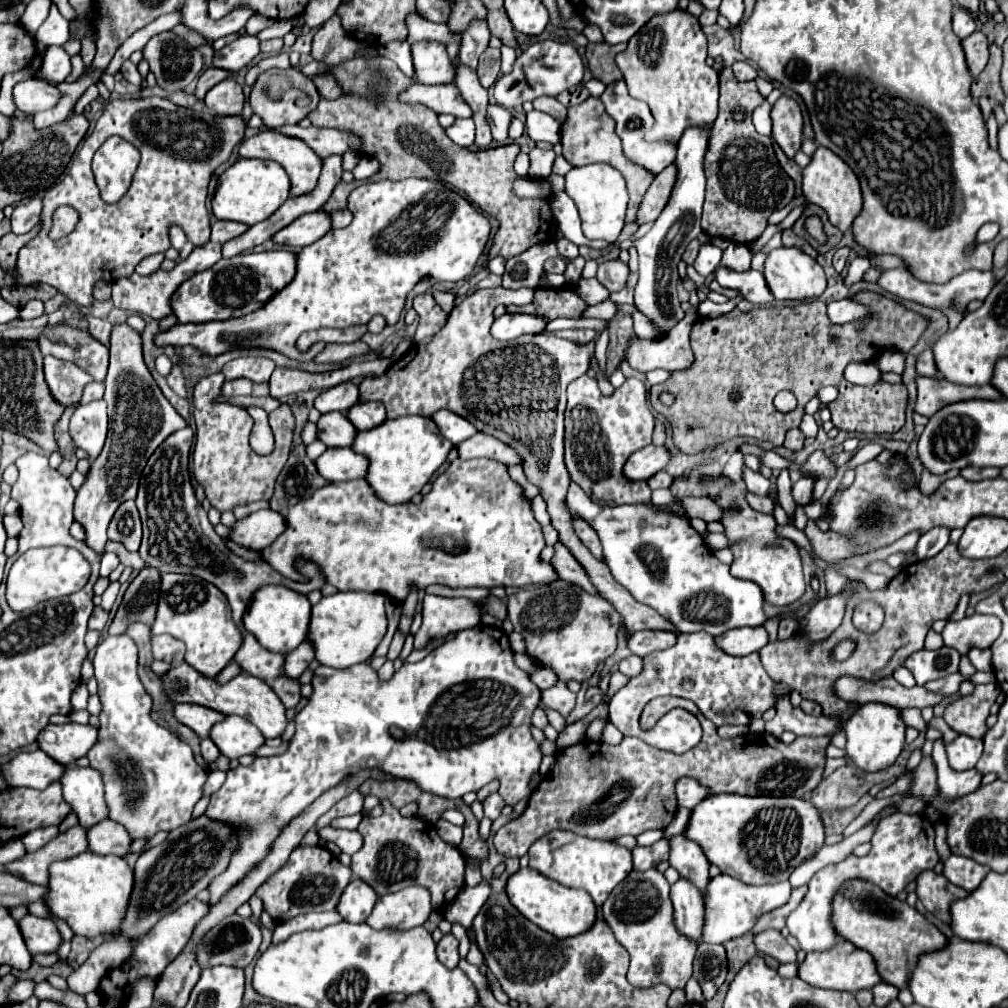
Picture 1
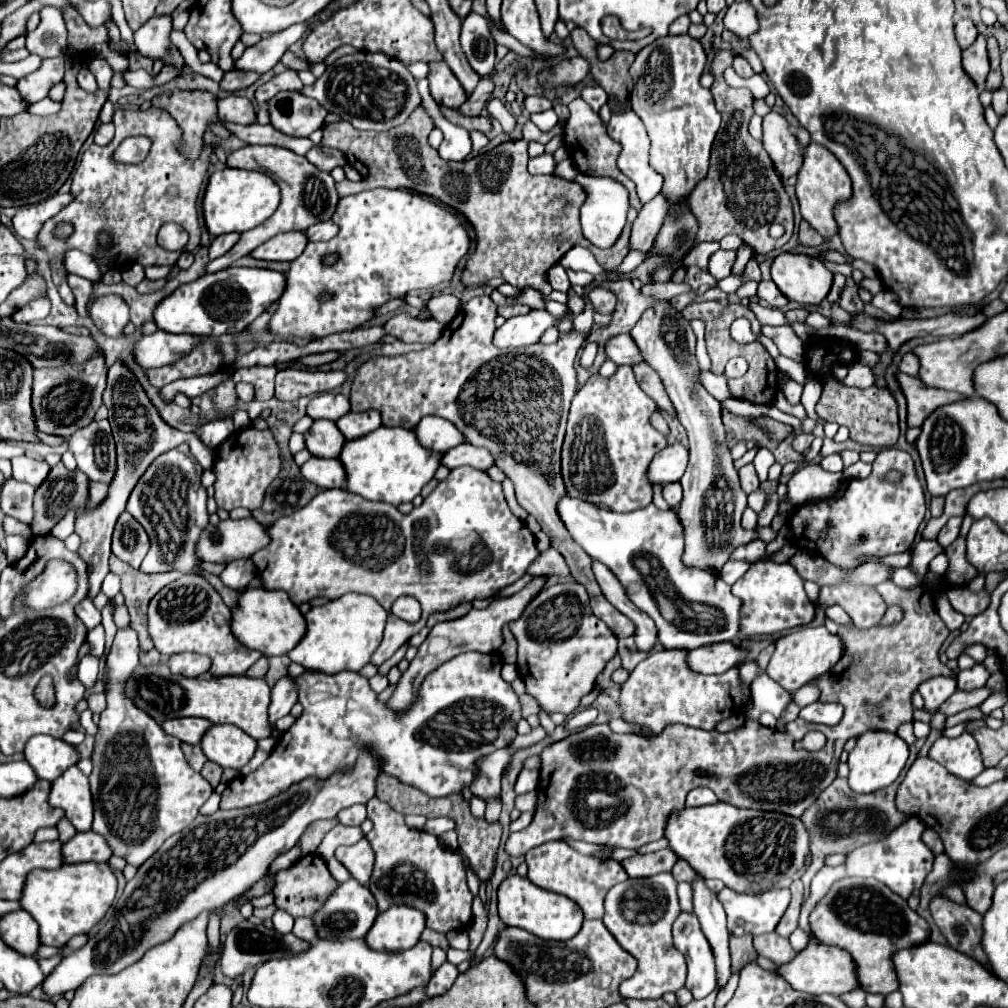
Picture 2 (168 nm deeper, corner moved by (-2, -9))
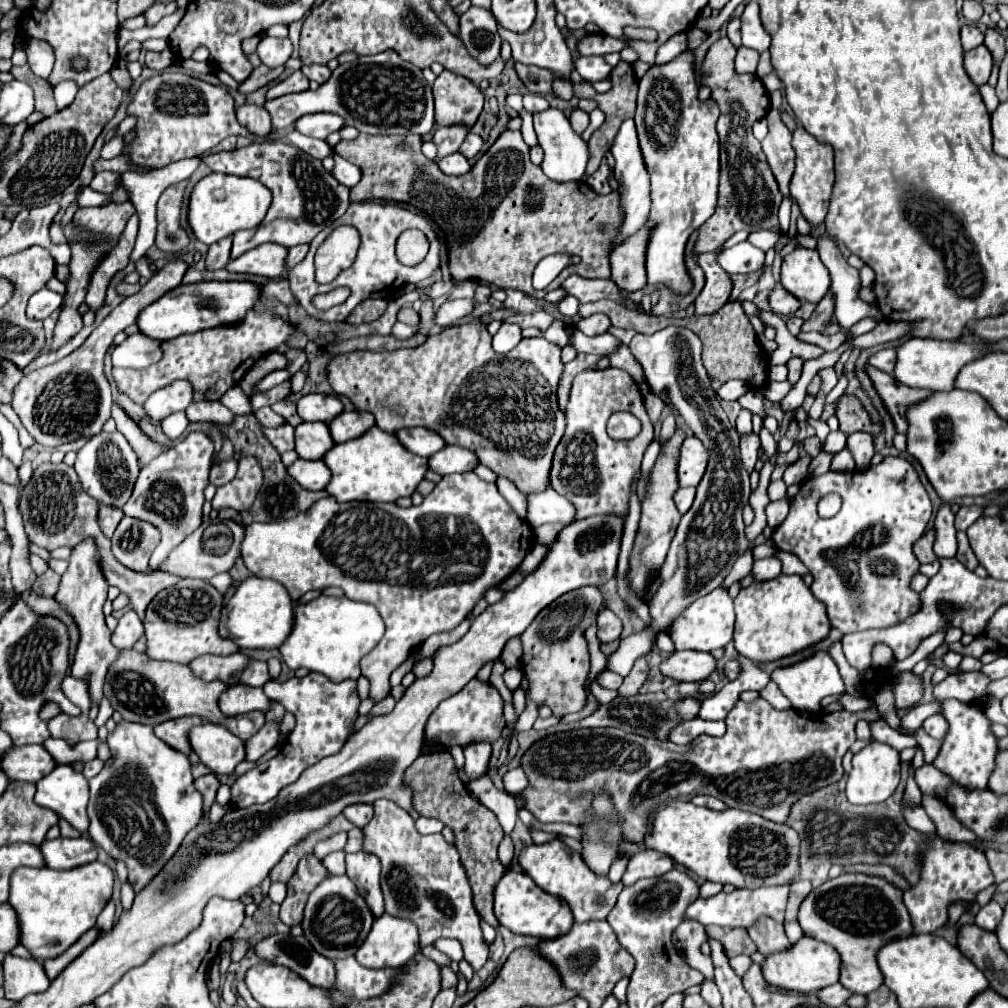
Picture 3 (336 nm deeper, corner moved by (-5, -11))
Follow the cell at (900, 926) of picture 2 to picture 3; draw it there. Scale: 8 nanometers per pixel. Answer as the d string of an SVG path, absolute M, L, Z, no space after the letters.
M840 874L814 888L798 908L798 924L804 936L826 942L840 954L840 984L854 994L870 994L884 978L876 964L876 952L888 942L912 934L912 922L902 902L902 892L878 876Z

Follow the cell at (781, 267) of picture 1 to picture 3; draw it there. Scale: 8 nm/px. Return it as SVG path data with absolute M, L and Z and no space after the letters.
M796 248L784 256L780 284L800 302L818 304L830 290L830 274L816 250Z

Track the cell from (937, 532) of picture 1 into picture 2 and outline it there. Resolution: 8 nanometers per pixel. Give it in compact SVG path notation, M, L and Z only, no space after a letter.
M957 516L957 518L949 518L949 522L941 528L939 536L937 536L937 542L941 548L947 548L951 542L955 542L955 538L959 536L959 526L961 526L963 518Z

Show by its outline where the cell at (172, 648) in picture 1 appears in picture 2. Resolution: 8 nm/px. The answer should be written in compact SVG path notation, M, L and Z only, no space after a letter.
M183 652L183 654L175 654L167 658L167 666L171 668L173 674L183 674L183 676L201 676L209 670L211 660L207 656L201 654L191 654L191 652Z

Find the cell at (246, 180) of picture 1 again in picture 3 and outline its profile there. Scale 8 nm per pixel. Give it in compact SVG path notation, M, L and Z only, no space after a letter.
M208 174L204 176L190 194L188 202L188 224L194 232L194 236L204 244L214 244L220 238L232 236L236 230L256 228L268 208L270 208L270 190L262 186L258 180L252 178L240 178L240 176L226 176L226 174Z

